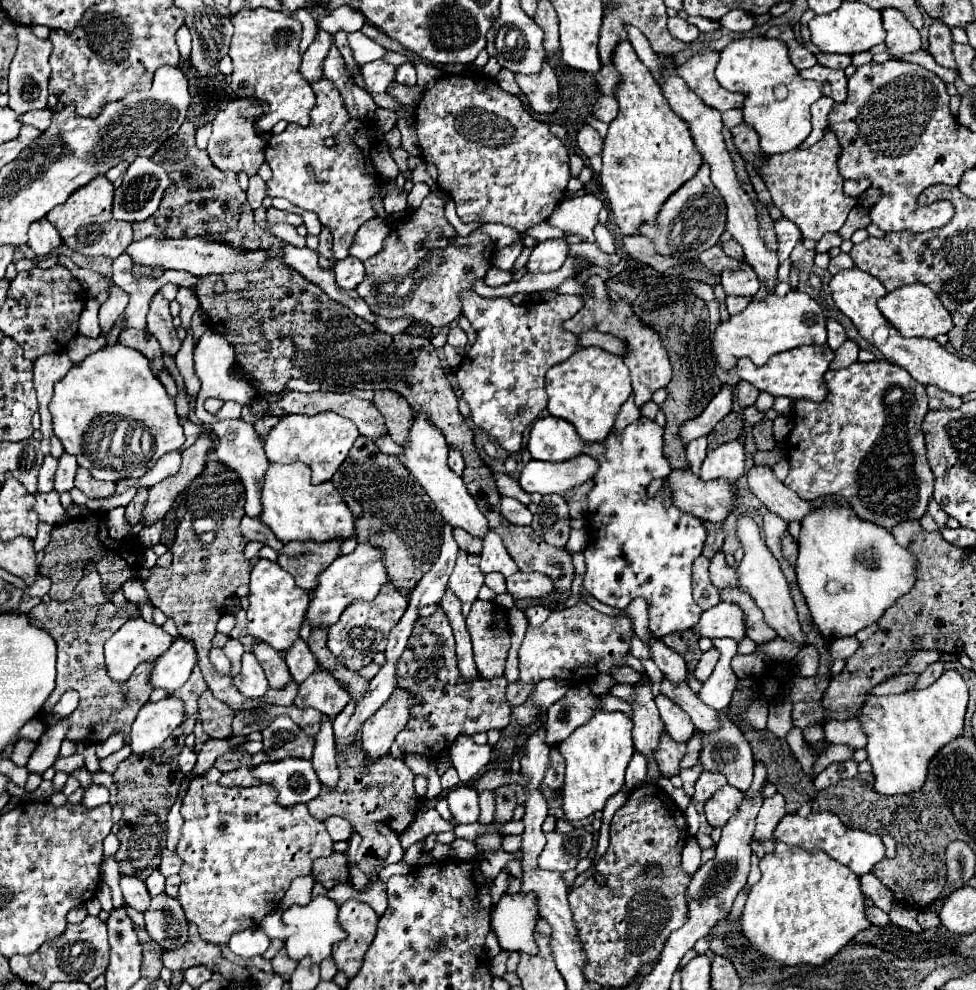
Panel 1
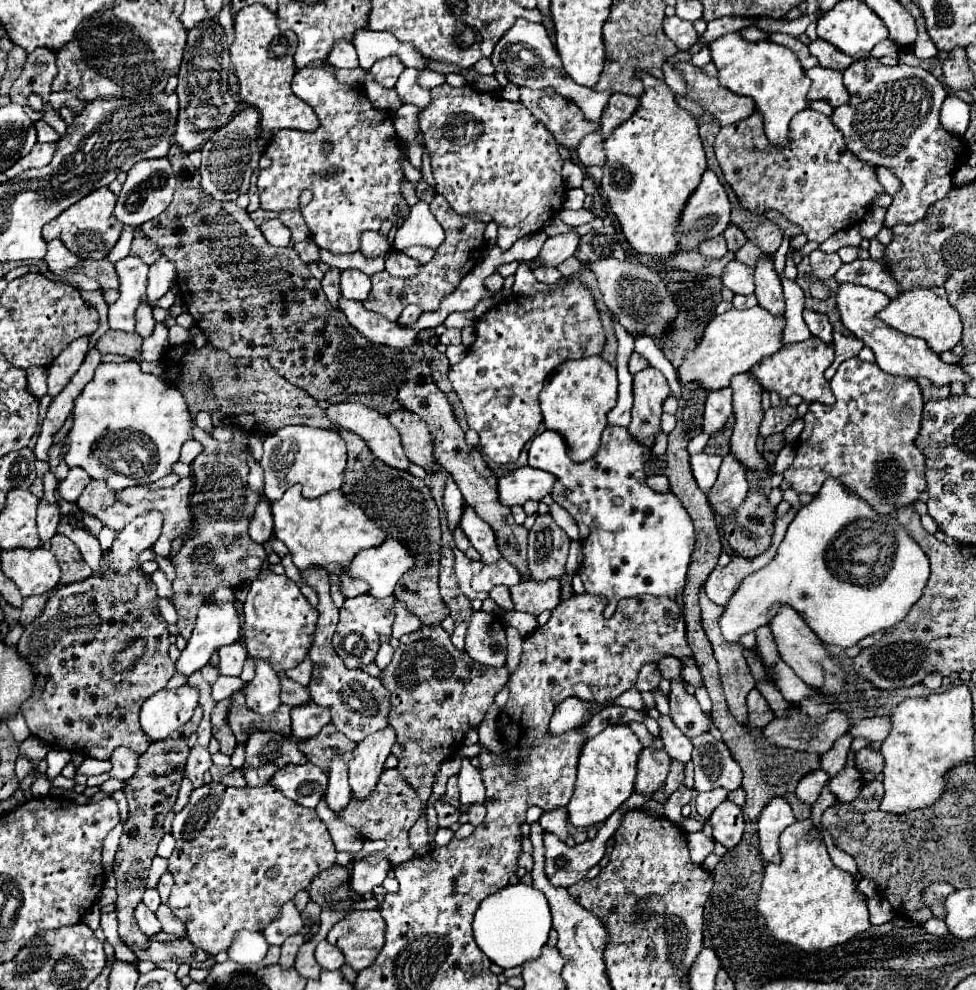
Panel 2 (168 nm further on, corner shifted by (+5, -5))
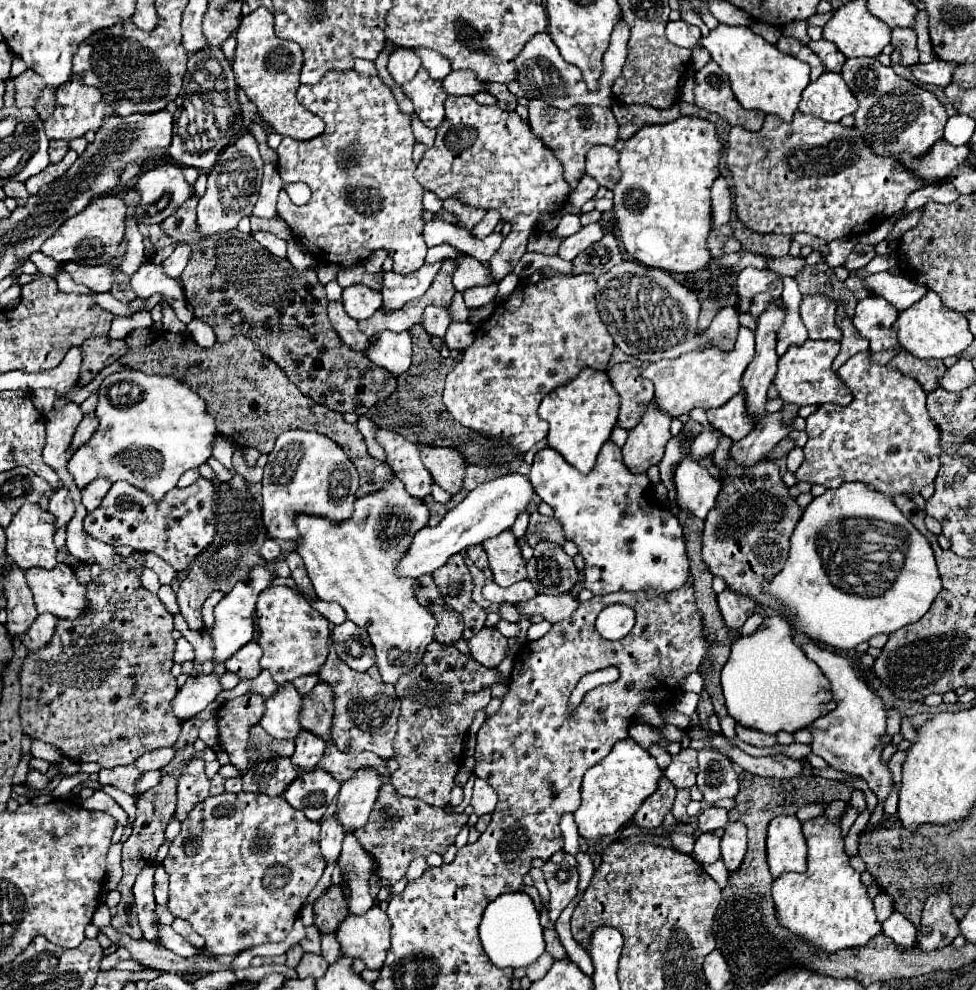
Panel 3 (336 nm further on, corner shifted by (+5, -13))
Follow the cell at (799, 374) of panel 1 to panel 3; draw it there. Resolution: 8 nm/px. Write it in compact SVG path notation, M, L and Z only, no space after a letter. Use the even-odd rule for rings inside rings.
M806 341L802 347L790 347L778 359L778 373L774 377L774 387L780 393L784 403L794 405L822 405L822 403L836 403L846 407L852 401L850 391L840 383L838 375L832 371L832 361L838 355L840 343L838 341Z

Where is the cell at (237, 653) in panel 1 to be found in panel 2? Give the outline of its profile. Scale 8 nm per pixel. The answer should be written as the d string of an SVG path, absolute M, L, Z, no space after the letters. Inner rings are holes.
M219 676L212 686L212 698L214 702L219 702L228 698L233 692L241 690L244 682L240 677Z

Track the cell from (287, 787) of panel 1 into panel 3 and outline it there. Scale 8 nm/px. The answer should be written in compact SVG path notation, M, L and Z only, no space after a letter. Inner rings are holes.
M314 769L300 773L286 793L282 795L294 809L300 809L306 813L310 821L320 821L334 797L340 791L340 783L326 771Z

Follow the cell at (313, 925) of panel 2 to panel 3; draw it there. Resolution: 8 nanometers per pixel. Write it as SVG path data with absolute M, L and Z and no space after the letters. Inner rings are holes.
M316 925L306 927L306 937L300 941L304 951L312 951L312 953L320 953L320 931Z

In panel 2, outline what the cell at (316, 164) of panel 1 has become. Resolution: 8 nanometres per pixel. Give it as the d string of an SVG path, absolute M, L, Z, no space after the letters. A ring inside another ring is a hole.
M306 67L298 69L292 79L292 91L306 101L318 115L320 127L312 133L306 131L278 131L268 149L266 157L272 159L268 169L260 171L258 177L258 191L262 209L266 211L290 211L300 209L300 195L302 191L312 191L312 201L300 209L312 241L330 253L354 253L360 249L360 235L364 231L378 231L382 221L390 219L398 223L410 215L410 205L402 197L400 183L406 179L402 171L402 153L400 153L400 139L394 129L392 115L386 111L378 111L372 107L366 91L360 91L354 85L340 83L336 75L328 67ZM330 143L332 151L324 153L322 145Z

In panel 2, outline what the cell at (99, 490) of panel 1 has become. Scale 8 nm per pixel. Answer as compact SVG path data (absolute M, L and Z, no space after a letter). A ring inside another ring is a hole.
M188 475L184 477L180 483L176 483L174 487L168 489L148 489L148 487L128 487L122 491L112 491L108 489L106 481L90 481L90 485L84 489L82 497L76 501L76 505L102 521L102 525L106 525L112 531L122 531L132 519L136 519L138 515L144 515L152 509L158 509L164 515L163 527L160 539L157 539L153 551L158 557L168 557L170 555L170 545L174 539L182 537L186 539L190 535L190 531L194 529L194 513L190 509L190 495L194 491L194 477Z

